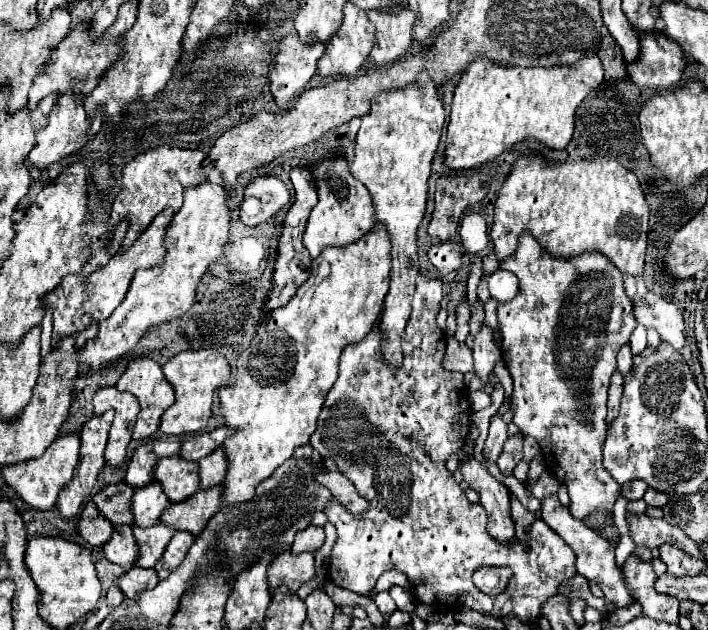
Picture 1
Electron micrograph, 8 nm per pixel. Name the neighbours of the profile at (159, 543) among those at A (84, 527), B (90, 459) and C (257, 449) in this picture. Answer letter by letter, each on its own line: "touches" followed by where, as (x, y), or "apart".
A: apart
B: apart
C: apart

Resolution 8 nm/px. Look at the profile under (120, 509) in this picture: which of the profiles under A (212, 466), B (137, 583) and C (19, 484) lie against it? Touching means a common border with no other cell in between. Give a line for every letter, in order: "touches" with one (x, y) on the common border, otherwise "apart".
A: apart
B: apart
C: apart

